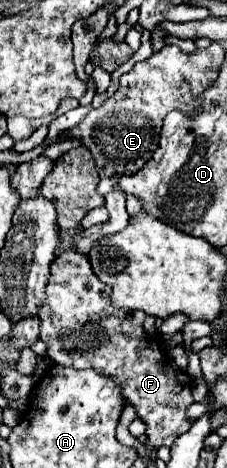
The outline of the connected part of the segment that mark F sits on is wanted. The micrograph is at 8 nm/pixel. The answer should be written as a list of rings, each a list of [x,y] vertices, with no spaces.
[[[74,249],[64,251],[58,255],[50,265],[50,277],[46,285],[46,301],[42,303],[42,309],[38,311],[40,317],[40,339],[48,347],[48,357],[62,365],[62,367],[74,367],[74,369],[94,369],[110,379],[114,379],[122,387],[122,395],[128,399],[130,405],[134,405],[138,417],[148,425],[148,445],[152,447],[172,447],[174,439],[190,429],[190,421],[186,419],[186,407],[192,403],[192,379],[188,373],[174,371],[168,363],[164,343],[158,339],[158,331],[154,327],[154,317],[142,313],[142,311],[126,311],[116,309],[110,301],[110,289],[106,283],[98,281],[96,273],[92,271],[92,265],[84,253],[78,253]]]

